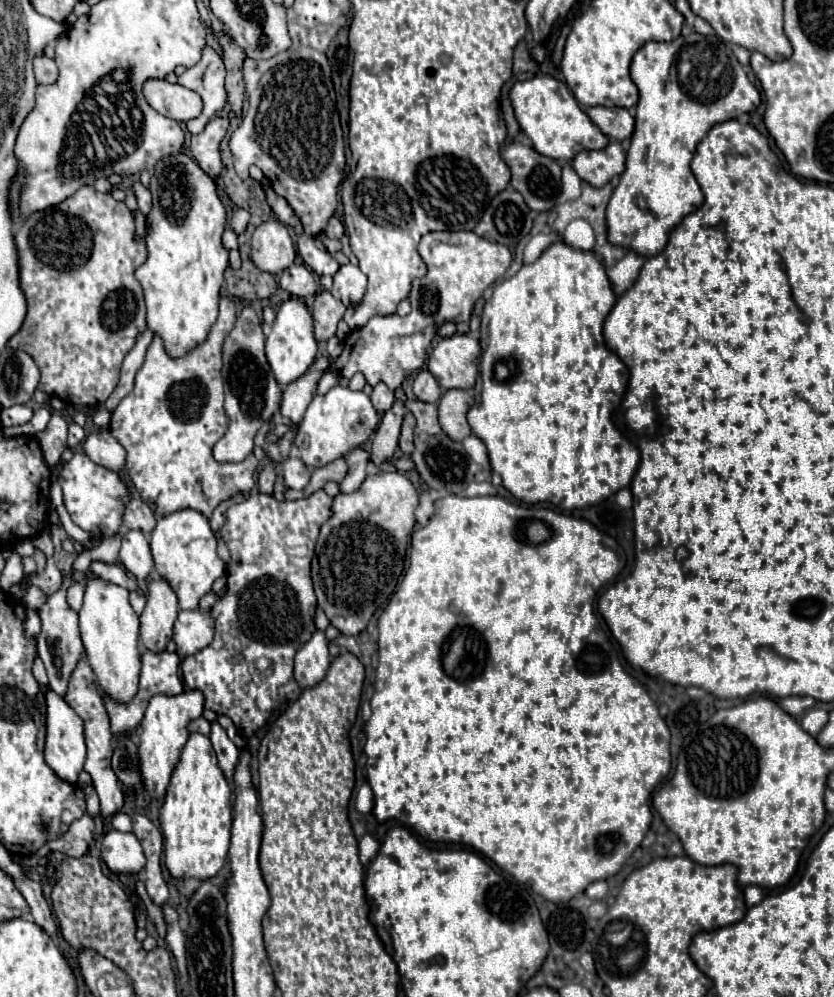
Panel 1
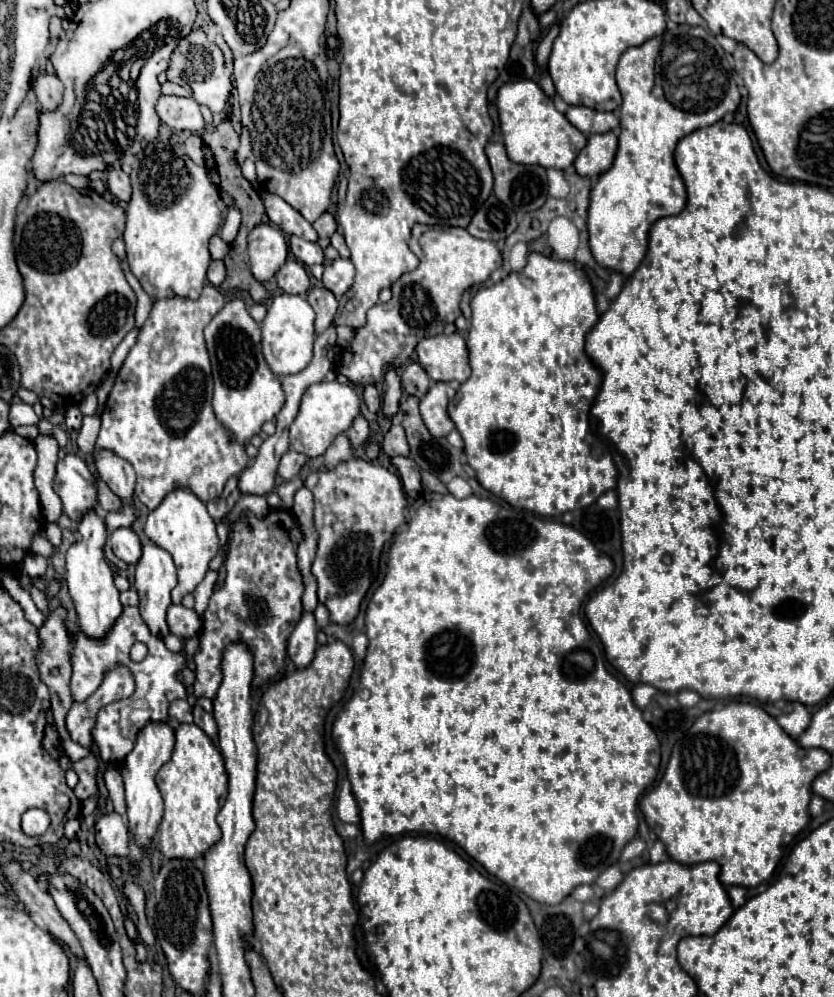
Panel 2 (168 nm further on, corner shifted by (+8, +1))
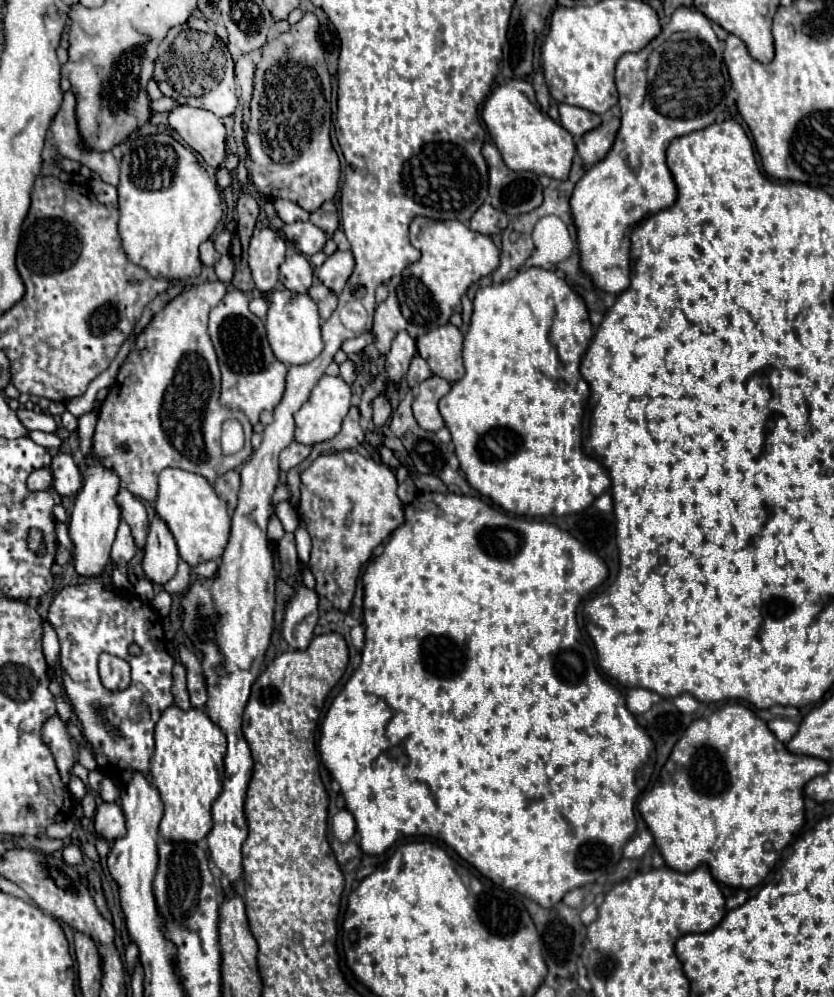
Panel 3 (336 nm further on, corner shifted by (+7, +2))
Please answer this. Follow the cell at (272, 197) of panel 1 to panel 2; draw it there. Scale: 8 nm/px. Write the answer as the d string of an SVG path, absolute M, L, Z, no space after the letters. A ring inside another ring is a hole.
M262 192L260 198L264 202L266 214L272 224L280 226L286 234L296 234L306 240L318 240L318 234L314 232L312 224L308 220L304 220L304 216L298 210L294 210L286 200L282 200L280 196L270 194L270 192Z

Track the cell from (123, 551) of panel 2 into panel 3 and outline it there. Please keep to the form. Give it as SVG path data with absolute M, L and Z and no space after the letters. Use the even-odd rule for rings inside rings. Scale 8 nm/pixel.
M121 521L119 529L117 529L117 539L115 539L113 549L111 549L111 559L119 567L125 567L133 559L135 553L137 553L137 545L135 545L135 539L131 535L131 529L125 521Z

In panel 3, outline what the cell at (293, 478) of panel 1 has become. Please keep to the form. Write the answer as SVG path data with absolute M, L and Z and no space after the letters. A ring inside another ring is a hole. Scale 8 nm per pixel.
M293 441L289 447L285 447L279 455L279 461L281 461L281 471L289 471L293 467L297 467L307 455L311 453L311 447L309 445L301 445L297 441Z

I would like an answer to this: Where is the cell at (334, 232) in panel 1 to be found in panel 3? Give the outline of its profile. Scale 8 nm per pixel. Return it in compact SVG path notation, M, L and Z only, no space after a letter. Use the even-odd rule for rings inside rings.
M331 201L323 203L323 207L319 207L315 213L311 213L311 223L317 225L319 229L323 229L331 237L339 227L339 215L337 215L335 205Z

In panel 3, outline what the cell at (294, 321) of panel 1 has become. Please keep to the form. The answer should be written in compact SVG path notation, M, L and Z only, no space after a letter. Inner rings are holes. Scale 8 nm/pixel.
M275 291L269 299L269 311L265 319L265 329L267 329L267 341L273 349L273 355L285 363L285 365L303 365L311 363L321 349L321 319L315 301L309 295L299 295L293 291Z

